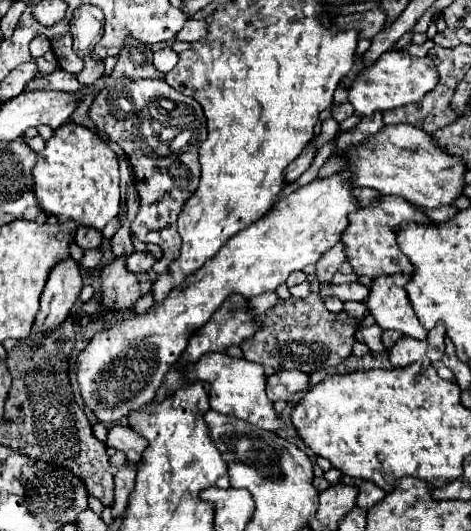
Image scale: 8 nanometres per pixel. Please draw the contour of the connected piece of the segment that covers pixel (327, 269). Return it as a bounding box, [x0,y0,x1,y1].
[315,243,346,283]

